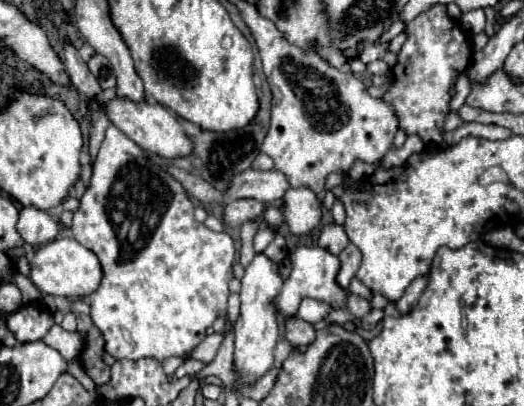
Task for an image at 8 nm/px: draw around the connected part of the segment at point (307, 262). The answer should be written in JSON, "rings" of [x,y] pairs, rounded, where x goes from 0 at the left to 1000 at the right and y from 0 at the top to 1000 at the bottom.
{"rings":[[[567,608],[563,618],[555,618],[548,628],[552,648],[555,648],[555,672],[552,682],[540,692],[540,712],[532,717],[532,727],[521,736],[521,751],[529,761],[529,771],[536,771],[540,781],[563,781],[571,746],[578,736],[605,736],[616,741],[624,751],[632,751],[635,761],[655,761],[658,741],[662,741],[662,722],[658,712],[651,712],[643,702],[643,672],[651,658],[647,633],[632,628],[624,613],[613,608]]]}

